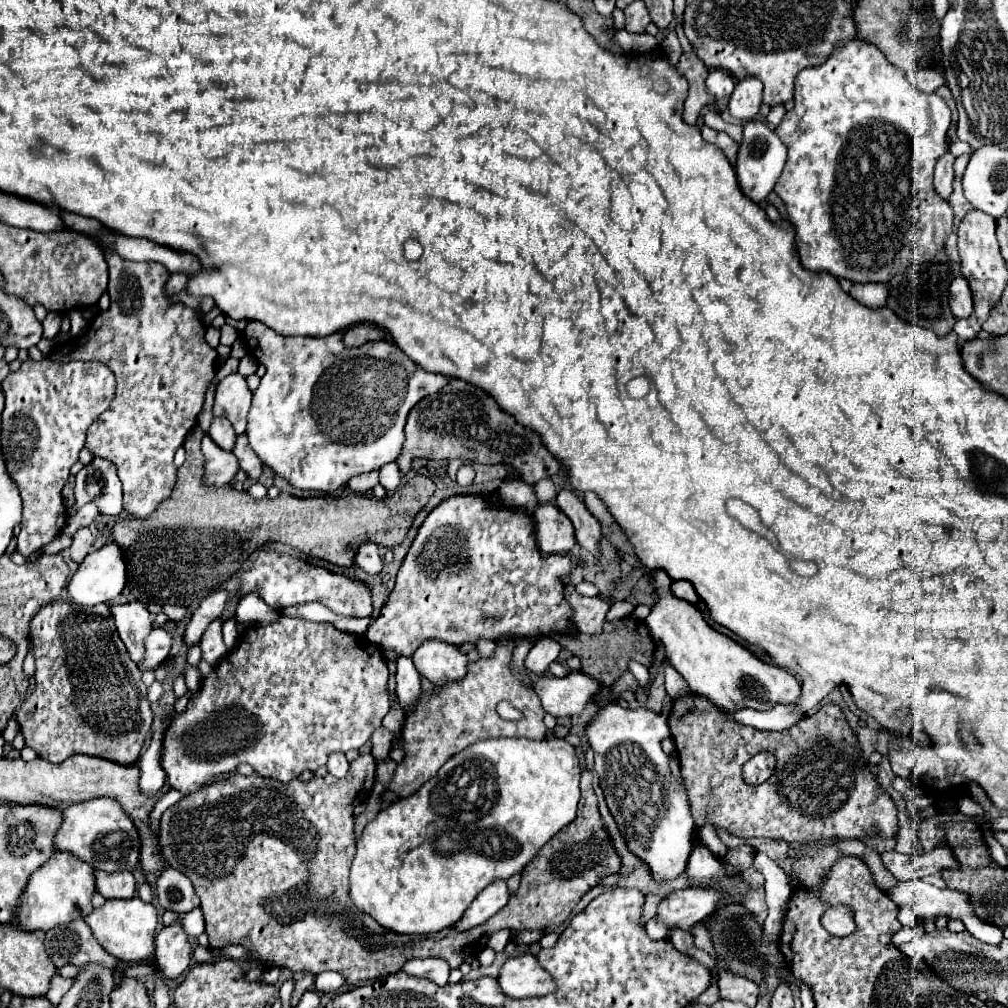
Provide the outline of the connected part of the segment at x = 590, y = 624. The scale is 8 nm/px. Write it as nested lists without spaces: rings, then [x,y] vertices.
[[[573,585],[565,587],[565,599],[573,609],[573,621],[579,629],[579,633],[601,633],[605,615],[609,611],[609,603],[601,597],[583,597],[575,591]]]

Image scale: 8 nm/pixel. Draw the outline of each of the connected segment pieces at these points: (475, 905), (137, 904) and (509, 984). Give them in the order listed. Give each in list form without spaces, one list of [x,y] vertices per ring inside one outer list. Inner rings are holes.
[[[493,881],[471,903],[471,909],[467,909],[467,913],[463,913],[461,921],[455,923],[455,929],[467,931],[471,927],[485,923],[489,917],[493,917],[497,911],[501,911],[507,905],[507,901],[509,901],[509,891],[507,891],[505,881]]]
[[[131,897],[131,899],[119,899],[119,901],[105,901],[103,907],[93,909],[87,915],[85,923],[91,927],[95,939],[109,955],[127,963],[135,963],[135,961],[141,963],[155,953],[157,917],[157,910],[151,903],[145,903],[139,897]]]
[[[517,955],[503,963],[497,983],[511,999],[547,995],[555,989],[551,977],[539,967],[533,955]]]

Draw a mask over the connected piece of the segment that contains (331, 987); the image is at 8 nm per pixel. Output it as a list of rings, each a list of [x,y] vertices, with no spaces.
[[[323,971],[315,979],[315,989],[319,993],[333,993],[333,991],[339,991],[343,985],[345,985],[345,977],[335,971]]]

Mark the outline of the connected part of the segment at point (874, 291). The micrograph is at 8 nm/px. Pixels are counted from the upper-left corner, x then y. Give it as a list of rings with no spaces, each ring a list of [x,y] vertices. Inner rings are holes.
[[[853,283],[849,295],[871,309],[887,307],[887,283]]]

